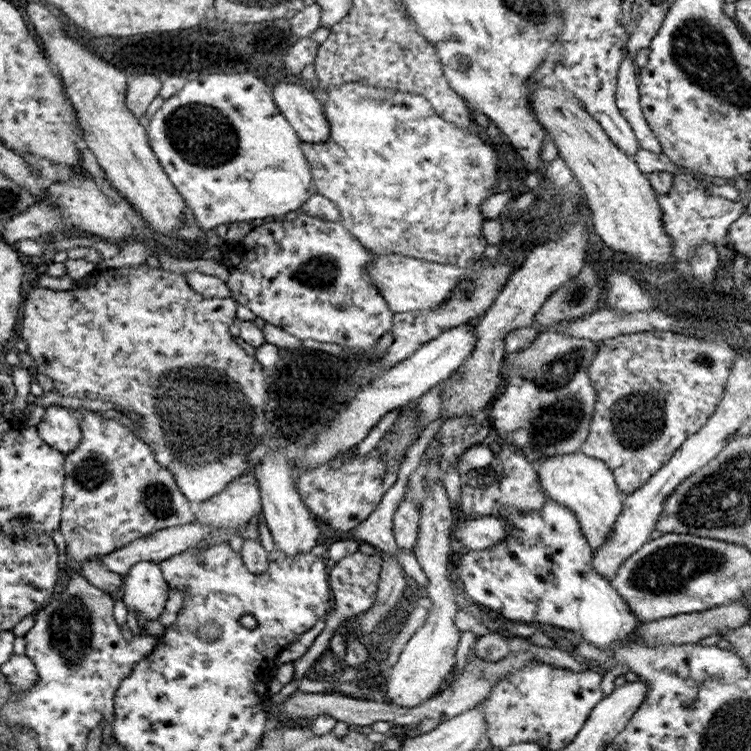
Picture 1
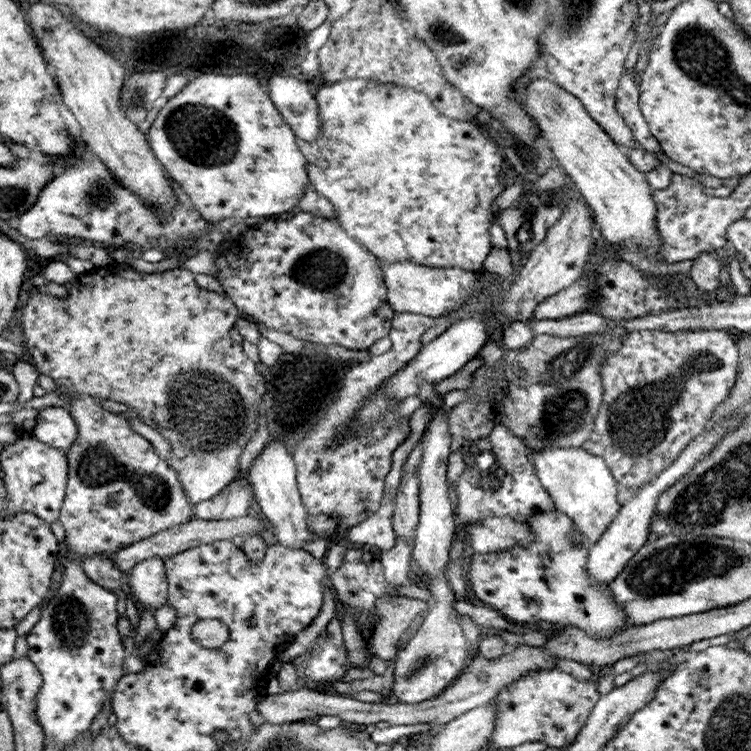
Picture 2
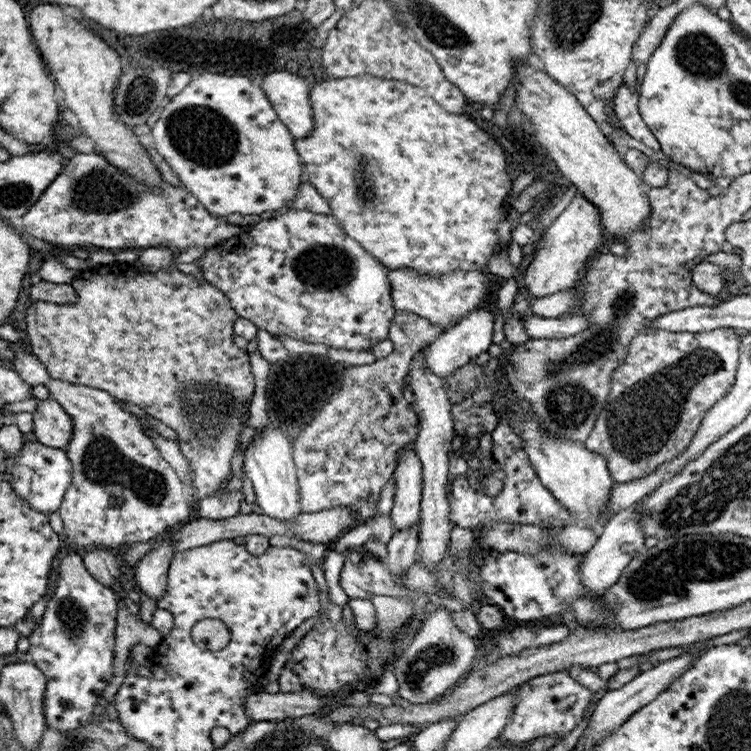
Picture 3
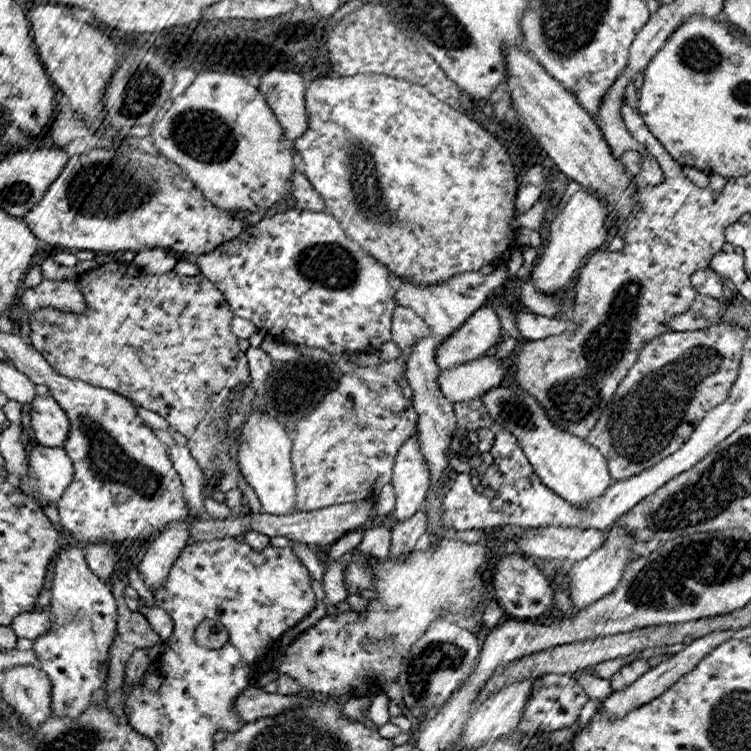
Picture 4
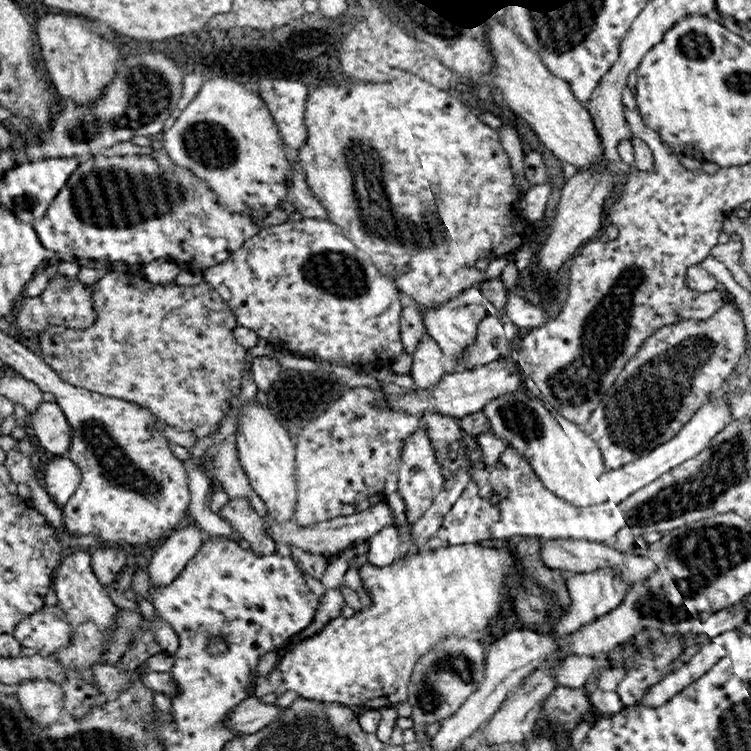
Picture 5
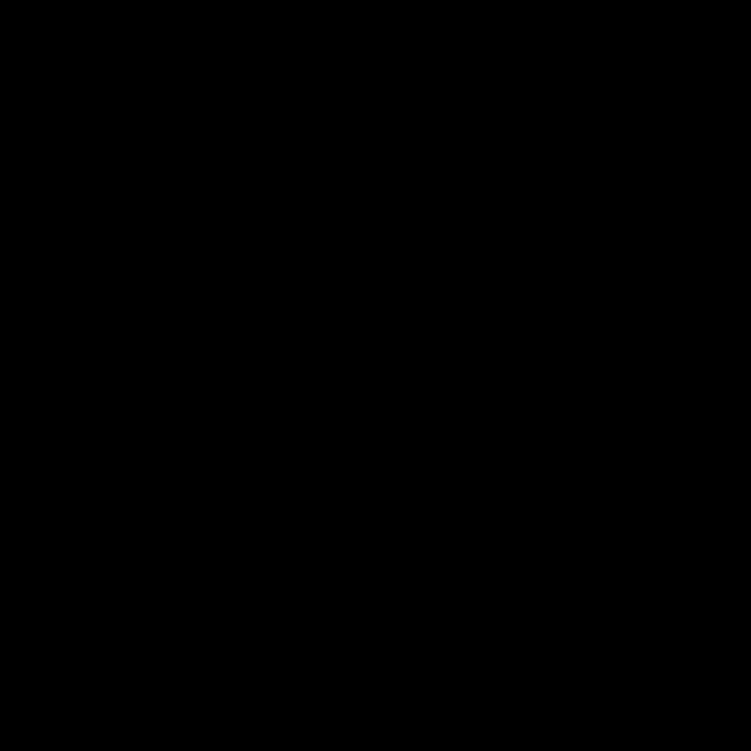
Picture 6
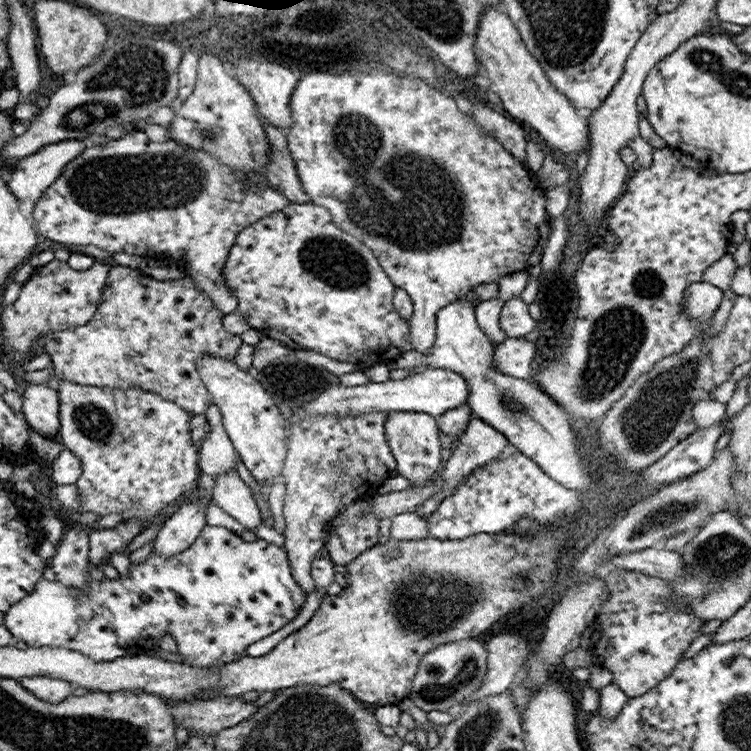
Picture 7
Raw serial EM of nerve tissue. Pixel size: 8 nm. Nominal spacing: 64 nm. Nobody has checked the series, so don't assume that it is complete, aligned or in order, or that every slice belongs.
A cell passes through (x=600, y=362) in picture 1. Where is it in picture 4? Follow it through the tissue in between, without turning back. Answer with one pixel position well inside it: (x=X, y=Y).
(x=681, y=375)

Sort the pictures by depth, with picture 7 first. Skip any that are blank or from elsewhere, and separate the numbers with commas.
7, 5, 4, 3, 2, 1

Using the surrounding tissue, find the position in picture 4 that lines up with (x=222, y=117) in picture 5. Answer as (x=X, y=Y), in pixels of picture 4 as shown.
(x=217, y=107)

